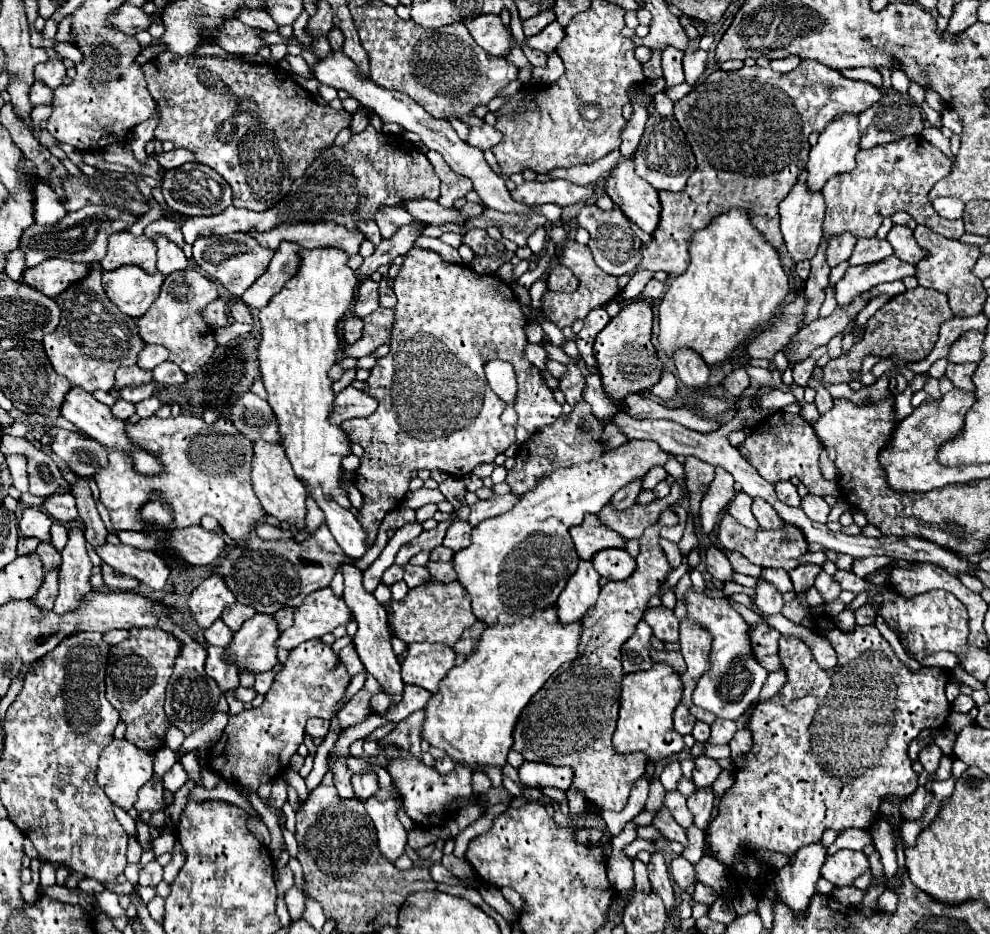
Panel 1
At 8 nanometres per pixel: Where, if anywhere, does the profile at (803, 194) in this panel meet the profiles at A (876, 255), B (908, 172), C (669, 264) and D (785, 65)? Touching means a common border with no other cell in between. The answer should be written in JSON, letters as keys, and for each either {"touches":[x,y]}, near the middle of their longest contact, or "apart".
{"A":"apart","B":{"touches":[824,214]},"C":{"touches":[779,204]},"D":"apart"}

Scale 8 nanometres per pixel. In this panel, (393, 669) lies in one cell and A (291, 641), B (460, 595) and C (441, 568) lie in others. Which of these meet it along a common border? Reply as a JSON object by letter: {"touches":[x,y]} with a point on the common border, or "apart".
{"A":{"touches":[346,605]},"B":{"touches":[387,621]},"C":"apart"}

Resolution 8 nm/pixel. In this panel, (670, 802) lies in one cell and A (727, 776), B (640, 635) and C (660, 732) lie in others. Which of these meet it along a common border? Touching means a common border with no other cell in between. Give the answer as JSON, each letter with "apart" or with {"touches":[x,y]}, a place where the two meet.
{"A":"apart","B":"apart","C":"apart"}

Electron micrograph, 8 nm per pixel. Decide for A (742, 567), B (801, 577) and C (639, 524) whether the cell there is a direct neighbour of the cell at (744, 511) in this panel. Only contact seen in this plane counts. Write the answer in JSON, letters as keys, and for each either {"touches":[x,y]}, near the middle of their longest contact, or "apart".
{"A":"apart","B":"apart","C":"apart"}

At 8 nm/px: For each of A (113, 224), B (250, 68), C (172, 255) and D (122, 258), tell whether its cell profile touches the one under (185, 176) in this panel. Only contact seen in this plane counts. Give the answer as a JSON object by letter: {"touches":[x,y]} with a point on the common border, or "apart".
{"A":"apart","B":{"touches":[219,175]},"C":"apart","D":"apart"}

